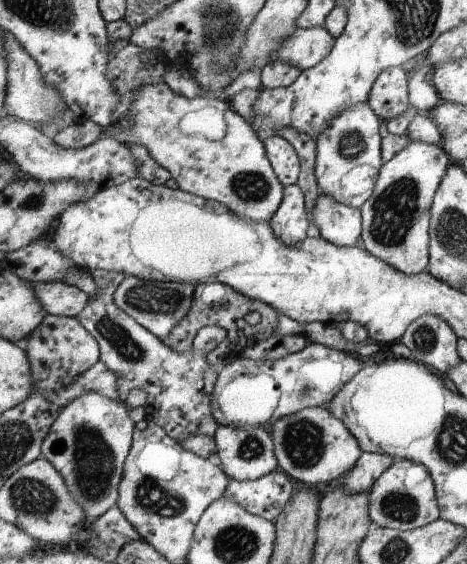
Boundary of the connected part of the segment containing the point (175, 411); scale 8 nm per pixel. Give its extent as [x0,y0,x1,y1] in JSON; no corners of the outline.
[78,269,228,442]

